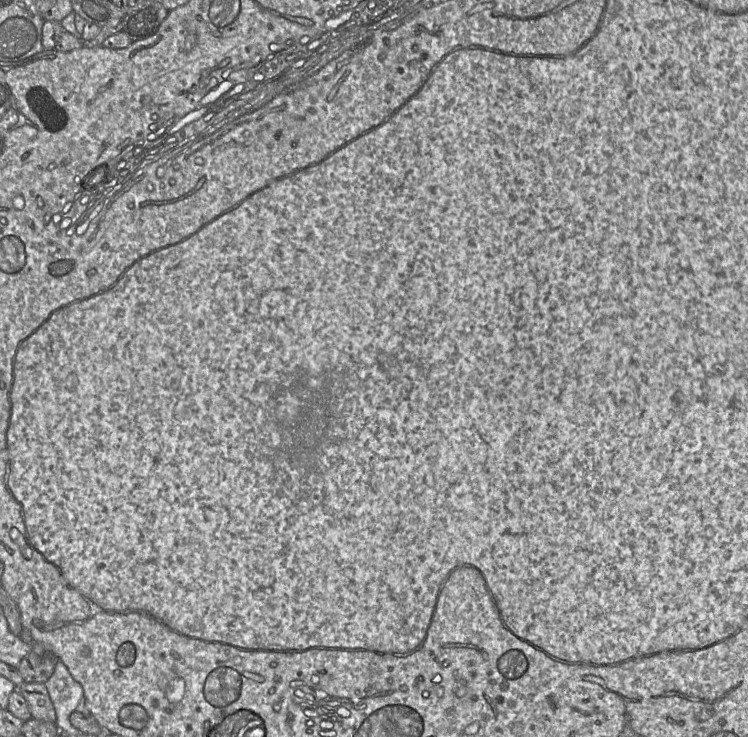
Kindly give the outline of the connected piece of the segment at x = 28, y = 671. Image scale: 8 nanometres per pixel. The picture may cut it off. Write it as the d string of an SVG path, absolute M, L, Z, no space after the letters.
M33 642L32 649L19 663L17 670L25 683L43 683L54 672L58 658L42 643Z

